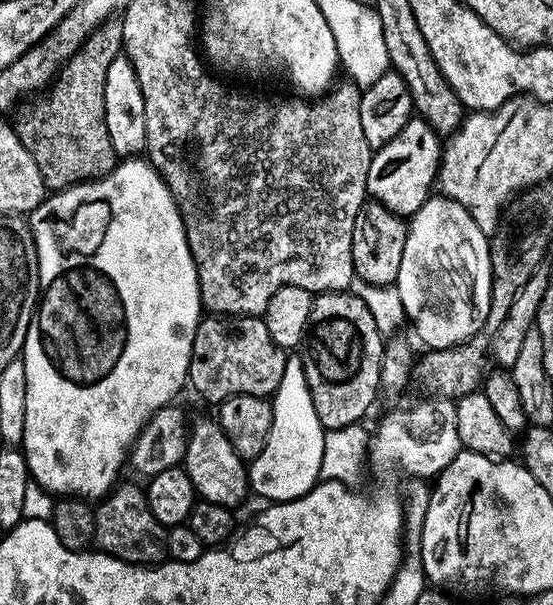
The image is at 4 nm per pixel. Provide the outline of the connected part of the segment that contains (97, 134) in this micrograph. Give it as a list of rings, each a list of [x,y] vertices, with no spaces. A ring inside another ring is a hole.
[[[111,17],[99,23],[85,43],[62,64],[44,94],[38,97],[43,99],[36,100],[16,123],[20,141],[32,153],[32,161],[36,161],[36,169],[40,169],[47,188],[61,189],[72,183],[100,179],[115,167],[116,156],[104,117],[104,77],[108,77],[108,65],[121,51],[121,18]]]

